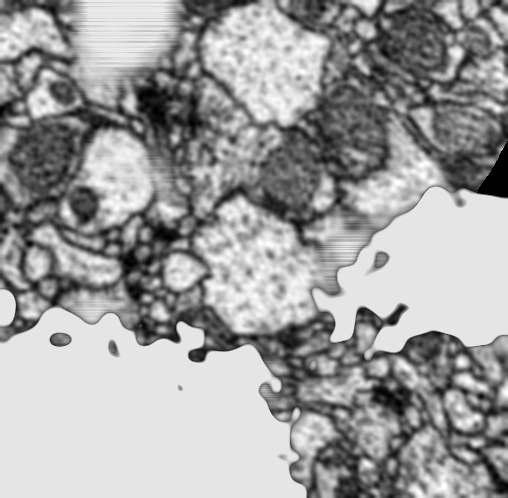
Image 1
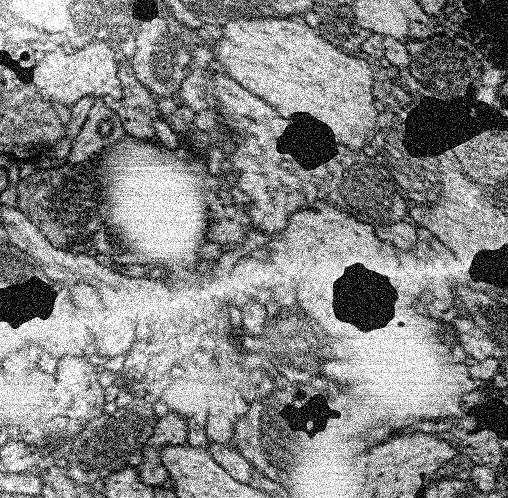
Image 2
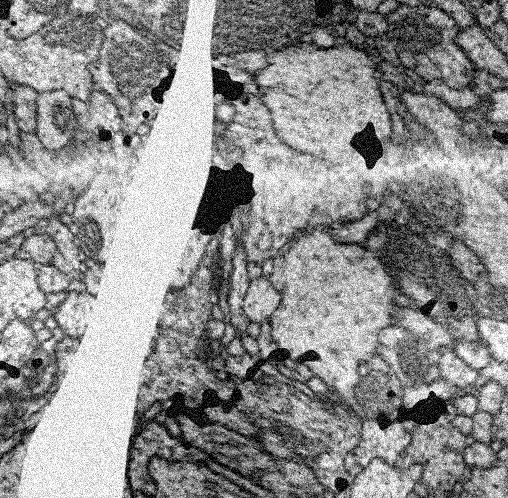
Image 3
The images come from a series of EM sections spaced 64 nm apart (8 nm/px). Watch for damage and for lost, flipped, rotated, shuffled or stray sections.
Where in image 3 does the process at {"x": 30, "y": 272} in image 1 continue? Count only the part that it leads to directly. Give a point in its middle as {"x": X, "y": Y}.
{"x": 40, "y": 247}

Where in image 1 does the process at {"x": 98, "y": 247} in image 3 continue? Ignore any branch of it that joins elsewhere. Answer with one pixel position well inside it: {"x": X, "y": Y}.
{"x": 116, "y": 180}

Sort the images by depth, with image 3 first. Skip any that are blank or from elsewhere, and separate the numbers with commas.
3, 2, 1

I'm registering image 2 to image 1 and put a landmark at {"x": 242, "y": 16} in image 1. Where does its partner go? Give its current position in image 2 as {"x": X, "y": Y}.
{"x": 259, "y": 25}

